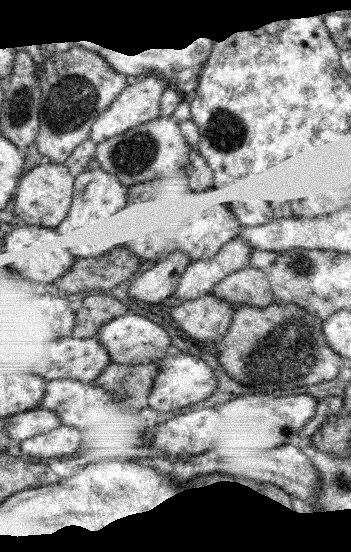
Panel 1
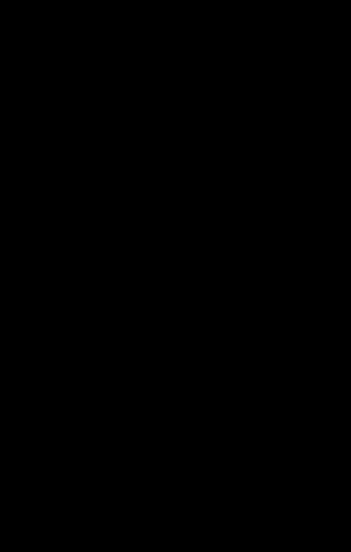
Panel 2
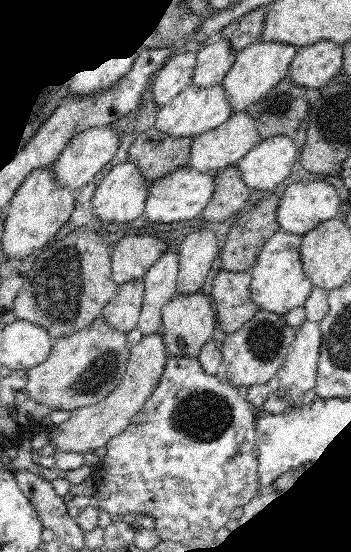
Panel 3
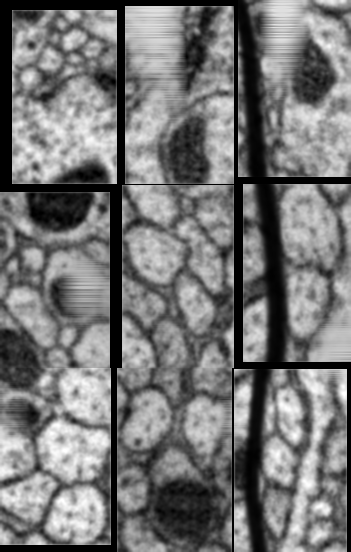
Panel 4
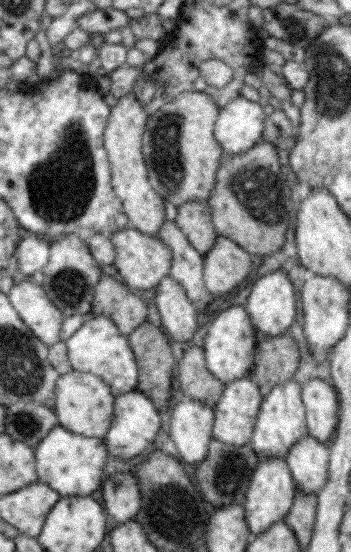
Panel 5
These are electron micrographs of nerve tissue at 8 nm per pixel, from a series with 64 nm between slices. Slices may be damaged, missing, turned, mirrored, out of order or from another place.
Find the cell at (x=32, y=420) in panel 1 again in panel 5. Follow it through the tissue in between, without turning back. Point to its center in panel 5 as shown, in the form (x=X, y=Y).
(x=307, y=461)

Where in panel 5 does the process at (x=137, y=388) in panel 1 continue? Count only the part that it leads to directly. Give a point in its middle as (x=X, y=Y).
(x=276, y=360)

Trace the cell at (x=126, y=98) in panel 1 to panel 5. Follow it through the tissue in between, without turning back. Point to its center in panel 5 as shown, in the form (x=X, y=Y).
(x=29, y=301)

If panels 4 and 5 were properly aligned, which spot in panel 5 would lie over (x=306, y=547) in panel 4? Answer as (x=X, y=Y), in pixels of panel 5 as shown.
(x=331, y=544)

